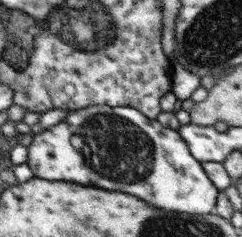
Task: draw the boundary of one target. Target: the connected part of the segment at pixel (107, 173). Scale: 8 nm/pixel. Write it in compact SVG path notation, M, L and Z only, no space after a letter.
M88 106L69 110L63 120L34 134L26 149L25 164L38 179L124 191L176 213L215 214L221 189L211 182L202 163L190 156L182 136L136 108Z

